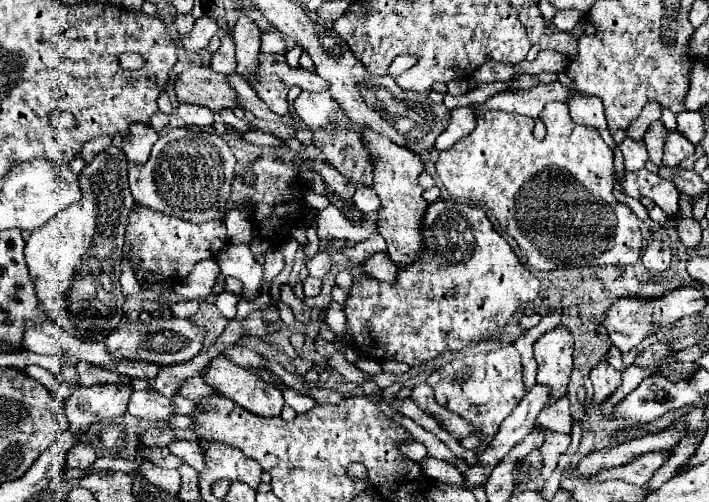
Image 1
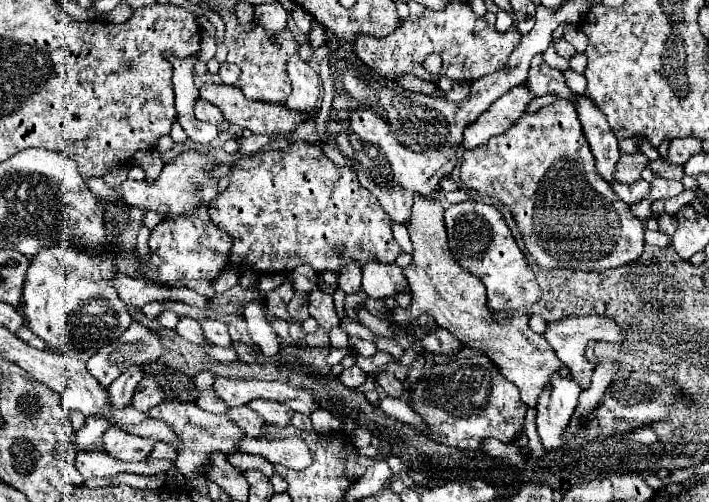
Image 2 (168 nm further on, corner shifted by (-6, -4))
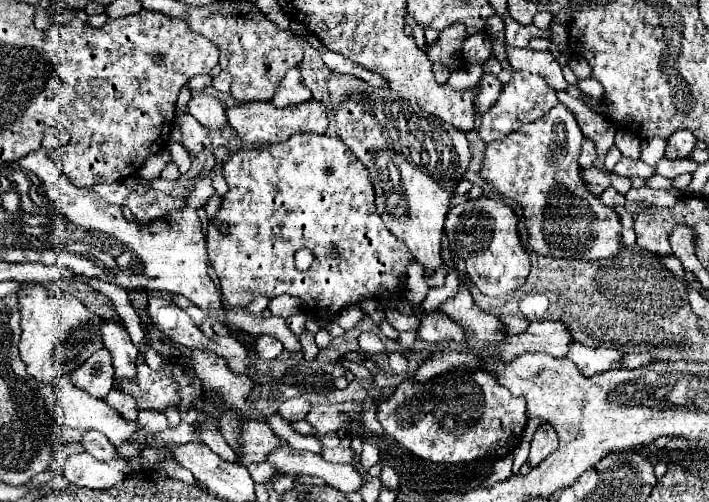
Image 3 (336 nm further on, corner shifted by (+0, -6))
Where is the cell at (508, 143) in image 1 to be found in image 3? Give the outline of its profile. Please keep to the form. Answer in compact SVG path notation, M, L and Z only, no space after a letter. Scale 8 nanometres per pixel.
M556 104L542 118L488 144L480 176L522 208L528 244L536 254L586 262L612 260L620 252L622 222L614 208L604 206L600 196L594 196L582 180L578 164L582 140L572 112Z

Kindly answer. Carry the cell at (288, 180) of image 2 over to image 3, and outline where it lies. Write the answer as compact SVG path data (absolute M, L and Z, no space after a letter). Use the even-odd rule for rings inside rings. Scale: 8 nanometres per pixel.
M296 134L286 142L272 144L262 150L238 150L230 158L228 172L224 164L224 178L230 190L222 198L222 206L216 212L214 220L208 224L206 250L212 268L220 278L222 296L232 308L246 308L258 294L266 294L268 298L290 294L298 296L304 302L304 310L310 316L313 314L317 319L334 318L338 310L356 304L362 296L376 298L382 288L404 288L402 278L406 274L406 266L412 260L412 254L406 250L406 244L400 244L400 240L396 240L396 236L388 232L388 228L376 214L374 188L368 178L368 171L348 147L342 144L342 140L326 134ZM230 168L234 168L234 174L230 172ZM312 182L316 182L314 190ZM262 214L264 218L260 218ZM222 222L228 224L228 234L222 234L218 230ZM300 248L308 248L316 254L314 264L306 272L298 272L294 268L294 254ZM332 248L338 248L336 258L330 258Z

